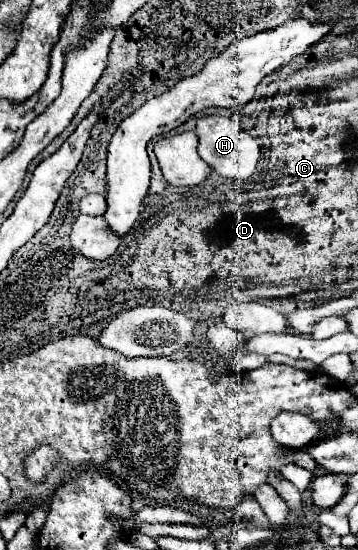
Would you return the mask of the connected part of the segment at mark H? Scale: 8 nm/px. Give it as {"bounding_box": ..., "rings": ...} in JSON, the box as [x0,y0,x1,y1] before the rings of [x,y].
{"bounding_box":[195,116,261,180],"rings":[[[225,116],[199,118],[195,132],[199,136],[199,156],[211,166],[213,172],[217,172],[223,178],[237,178],[237,180],[247,180],[255,174],[261,148],[257,140],[251,138],[235,120]]]}

